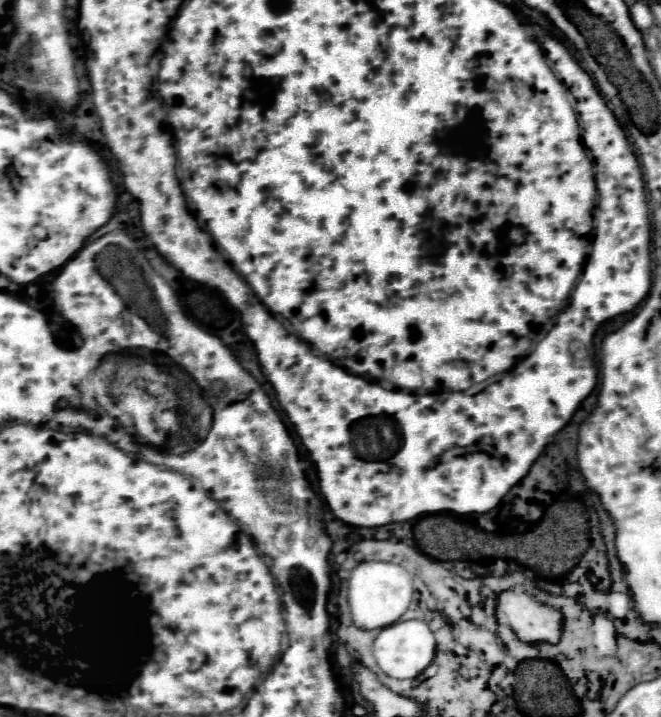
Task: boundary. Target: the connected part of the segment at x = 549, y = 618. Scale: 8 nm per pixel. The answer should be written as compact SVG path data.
M503 592L497 614L509 626L517 626L517 636L529 644L557 642L563 630L561 614L555 608L539 604L523 592Z

